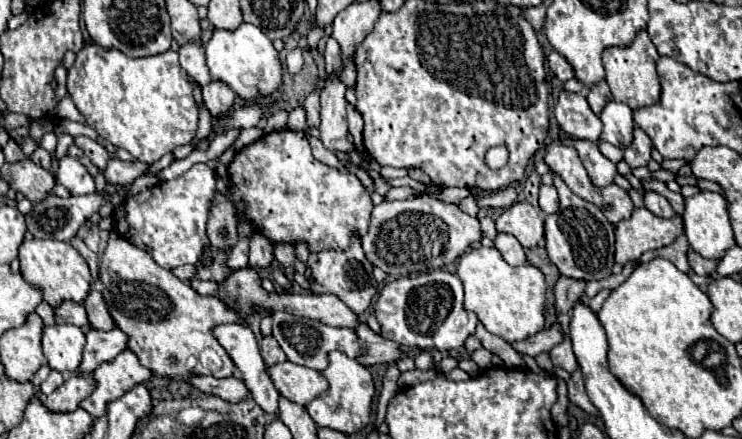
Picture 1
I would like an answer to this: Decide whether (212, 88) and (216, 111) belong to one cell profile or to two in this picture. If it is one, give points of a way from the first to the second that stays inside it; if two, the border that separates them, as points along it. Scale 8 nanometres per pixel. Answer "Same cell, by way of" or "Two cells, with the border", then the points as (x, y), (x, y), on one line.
Same cell, by way of (214, 100)

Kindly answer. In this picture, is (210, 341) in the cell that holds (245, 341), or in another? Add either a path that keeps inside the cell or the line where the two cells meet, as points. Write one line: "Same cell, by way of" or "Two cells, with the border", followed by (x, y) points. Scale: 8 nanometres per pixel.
Two cells, with the border (237, 372), (235, 363), (227, 354), (225, 348), (215, 338), (213, 328), (221, 324), (242, 324), (242, 327), (248, 327)

